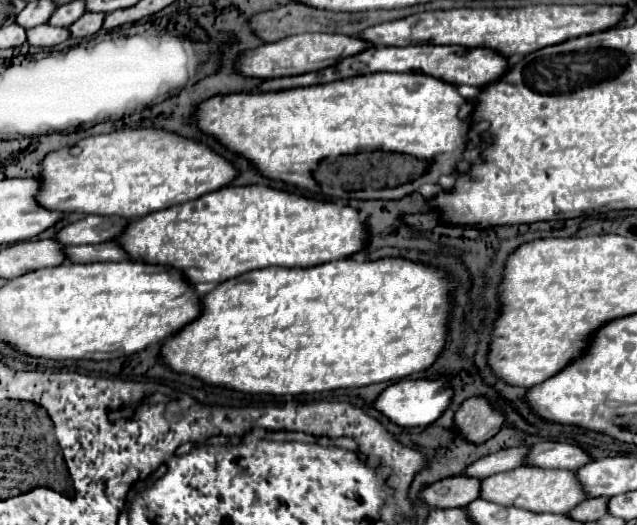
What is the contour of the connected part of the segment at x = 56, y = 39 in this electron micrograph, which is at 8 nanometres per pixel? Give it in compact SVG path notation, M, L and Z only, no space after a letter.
M47 23L27 31L27 43L33 47L51 47L63 43L65 39L69 39L69 31L65 27L53 27Z

